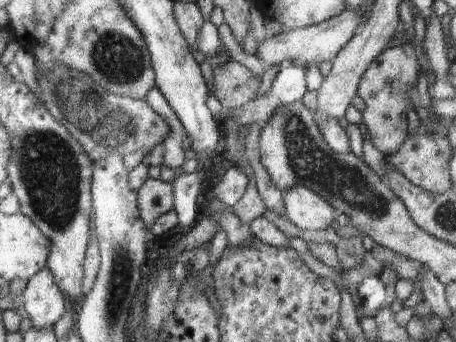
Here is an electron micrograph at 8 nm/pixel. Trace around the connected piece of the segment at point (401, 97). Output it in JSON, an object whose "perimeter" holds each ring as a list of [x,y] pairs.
{"perimeter":[[[405,42],[377,55],[361,77],[357,96],[365,102],[363,126],[375,149],[383,153],[385,158],[397,153],[407,139],[407,113],[414,109],[410,91],[417,87],[419,68],[415,46]]]}

